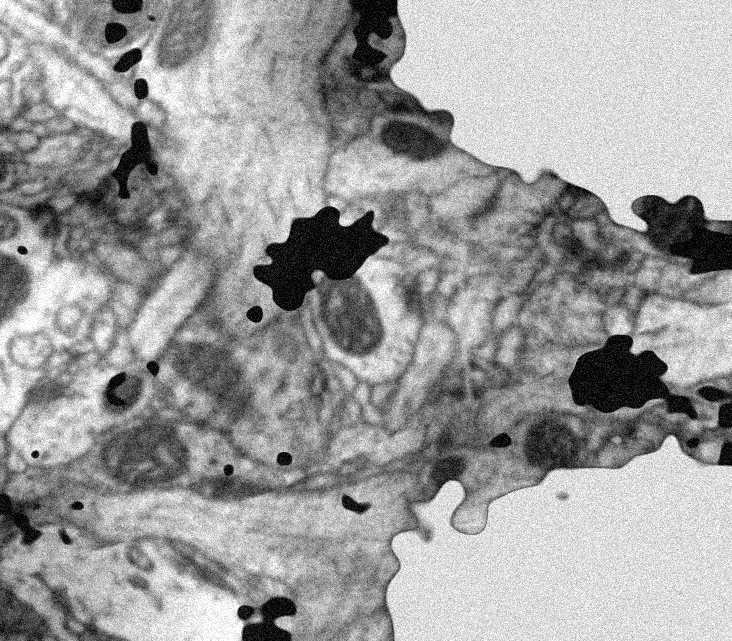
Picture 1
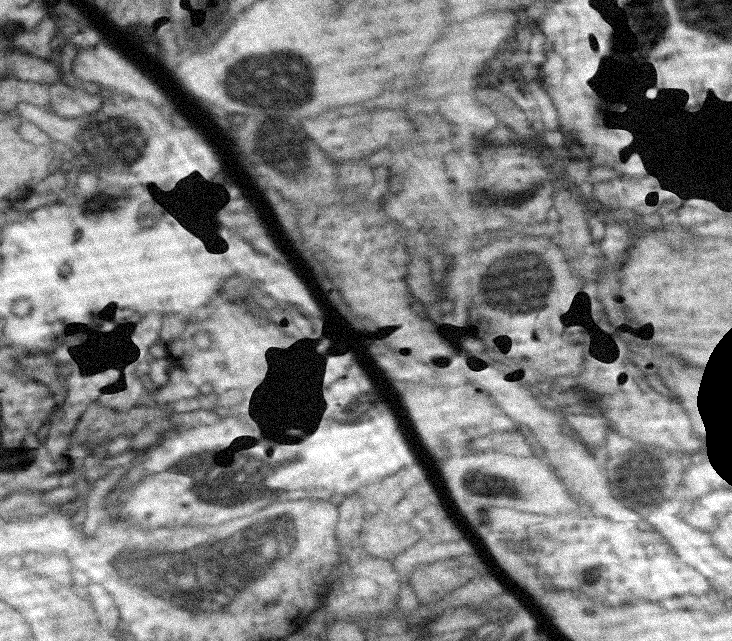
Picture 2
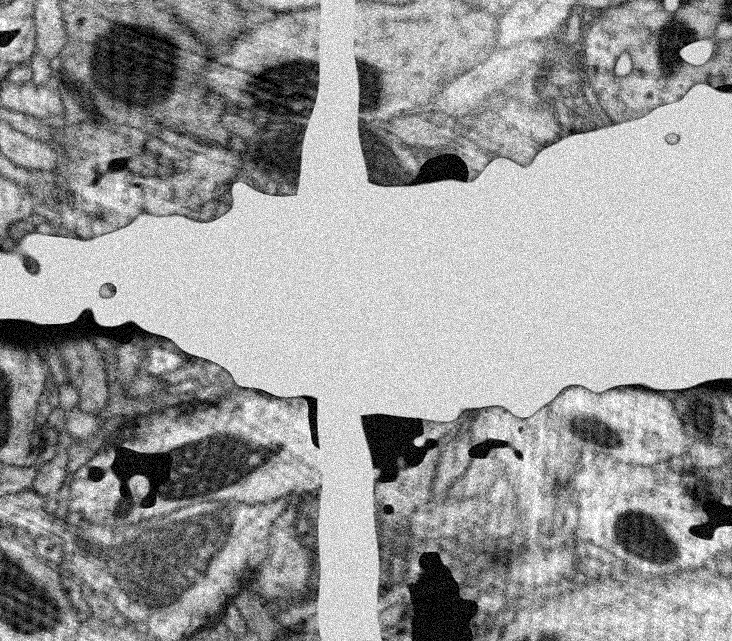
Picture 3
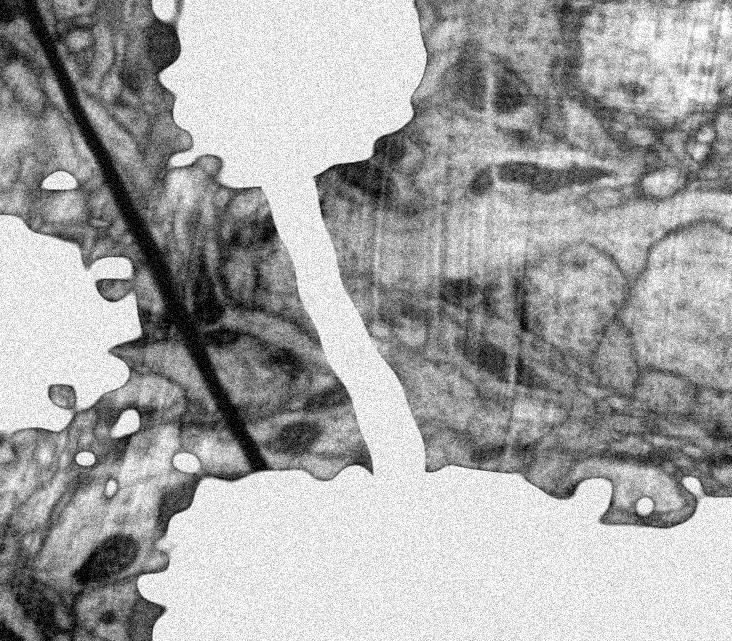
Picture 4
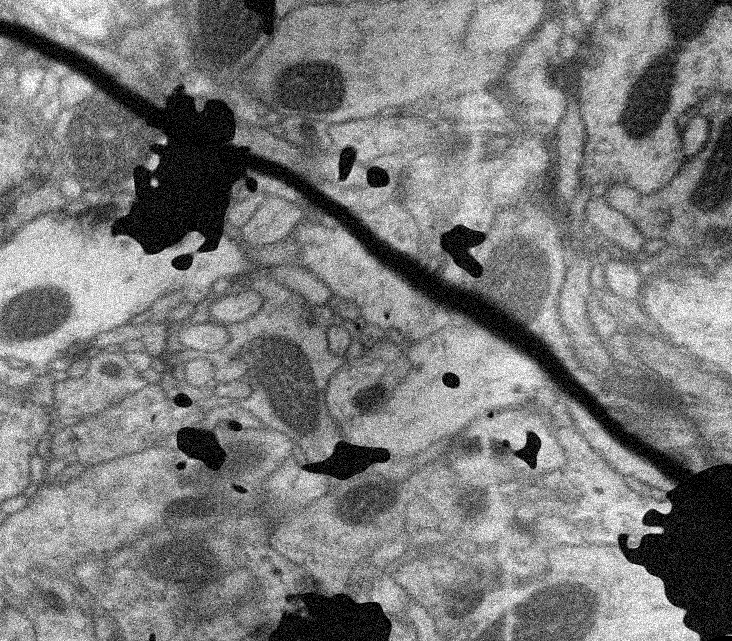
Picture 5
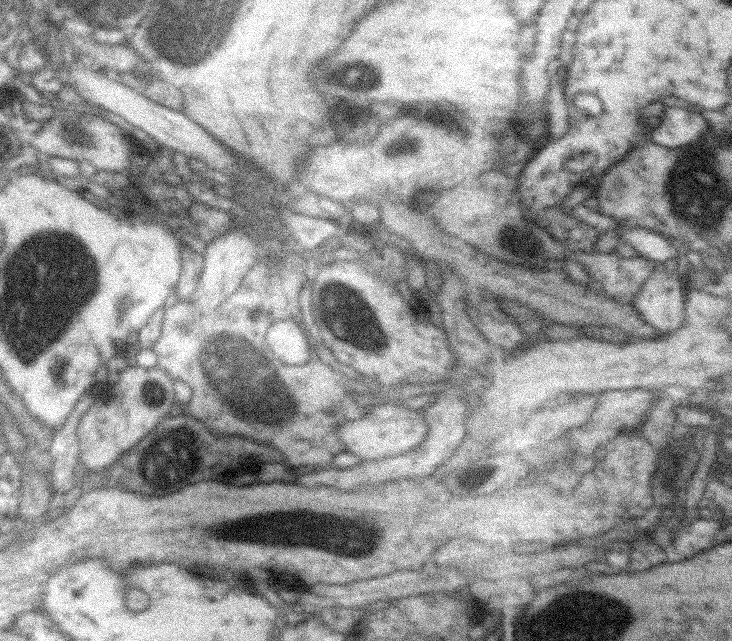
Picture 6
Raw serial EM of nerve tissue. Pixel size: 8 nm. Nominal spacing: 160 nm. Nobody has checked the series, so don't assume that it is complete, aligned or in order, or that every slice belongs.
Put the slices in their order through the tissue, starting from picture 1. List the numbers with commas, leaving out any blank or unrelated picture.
1, 6, 5, 2, 3, 4

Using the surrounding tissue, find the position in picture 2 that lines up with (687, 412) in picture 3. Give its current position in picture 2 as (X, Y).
(624, 479)

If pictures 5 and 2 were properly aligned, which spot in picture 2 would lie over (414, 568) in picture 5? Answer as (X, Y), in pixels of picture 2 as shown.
(429, 581)

